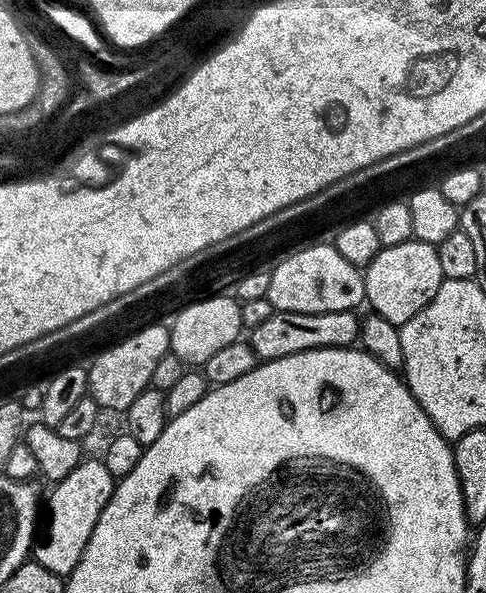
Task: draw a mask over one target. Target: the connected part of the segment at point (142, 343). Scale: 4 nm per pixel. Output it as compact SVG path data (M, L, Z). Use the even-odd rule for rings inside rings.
M152 323L149 327L126 336L121 343L106 348L92 364L87 364L88 394L101 409L105 412L123 413L134 402L134 397L146 390L154 377L158 361L169 354L168 332L169 328L165 324L163 327L160 323Z

